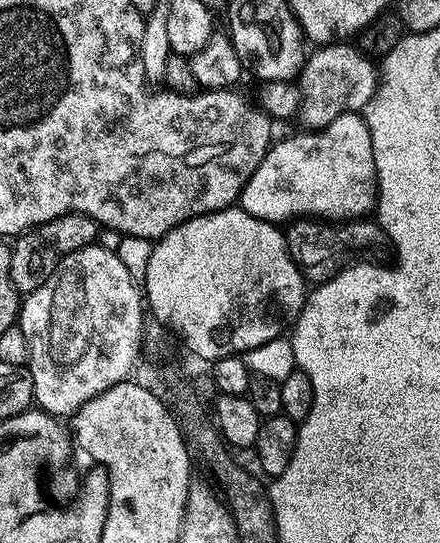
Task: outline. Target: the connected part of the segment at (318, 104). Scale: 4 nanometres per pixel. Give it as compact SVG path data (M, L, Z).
M353 42L327 43L311 50L302 64L300 86L302 88L302 110L300 119L310 129L327 127L336 117L347 113L361 112L378 88L379 68L367 52L353 47Z

